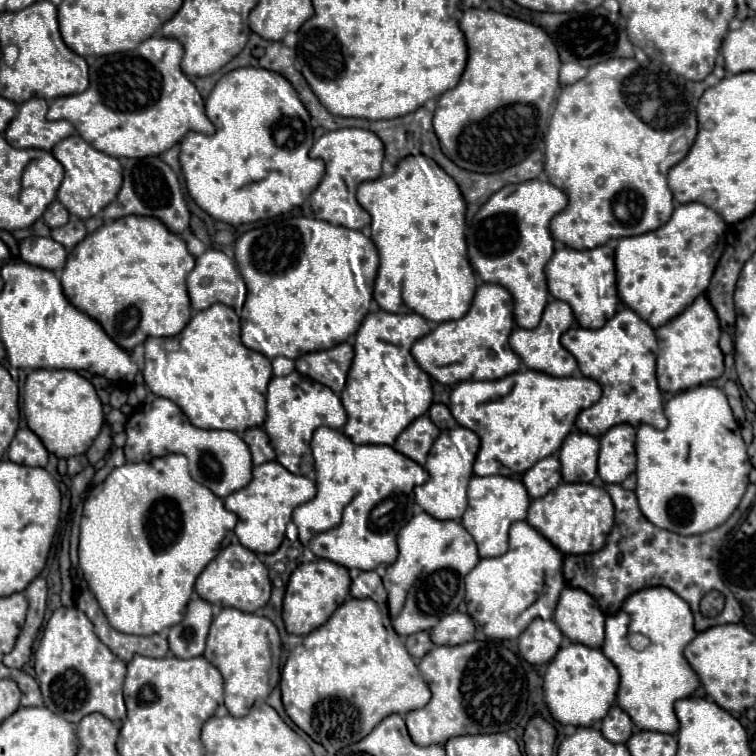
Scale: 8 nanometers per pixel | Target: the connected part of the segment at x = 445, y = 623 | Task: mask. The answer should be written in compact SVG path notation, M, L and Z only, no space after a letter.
M454 611L430 631L430 637L434 645L462 645L466 641L472 641L474 633L474 621L466 613Z

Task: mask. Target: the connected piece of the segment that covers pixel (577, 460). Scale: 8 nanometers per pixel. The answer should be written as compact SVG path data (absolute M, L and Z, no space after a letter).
M572 431L560 447L562 479L566 483L592 483L596 479L598 439L582 431Z

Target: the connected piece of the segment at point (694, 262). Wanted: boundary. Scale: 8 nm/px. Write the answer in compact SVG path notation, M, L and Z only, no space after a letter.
M693 202L678 205L670 221L656 231L620 239L616 245L616 275L622 303L652 327L682 313L694 297L706 291L726 246L726 231L728 224L720 215Z

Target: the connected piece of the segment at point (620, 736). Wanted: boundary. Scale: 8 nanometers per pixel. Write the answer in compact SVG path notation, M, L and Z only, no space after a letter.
M612 705L610 713L602 721L602 735L612 743L626 743L632 735L632 721L626 711L622 711L618 705Z

